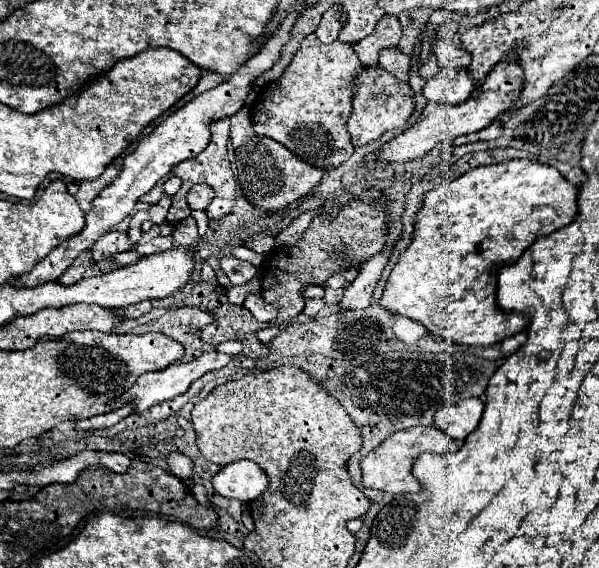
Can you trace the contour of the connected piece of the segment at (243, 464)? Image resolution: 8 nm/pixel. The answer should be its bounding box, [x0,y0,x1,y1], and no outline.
[213,460,269,504]

